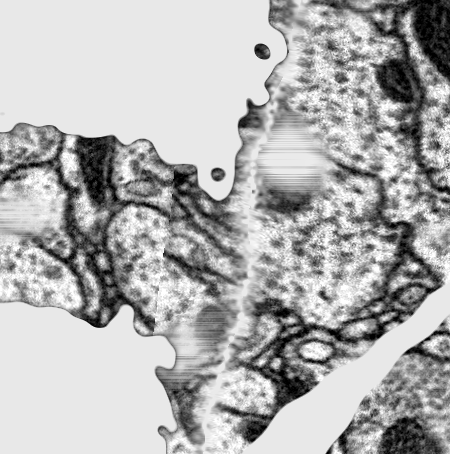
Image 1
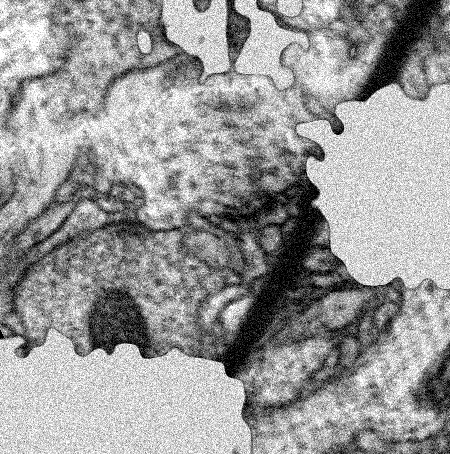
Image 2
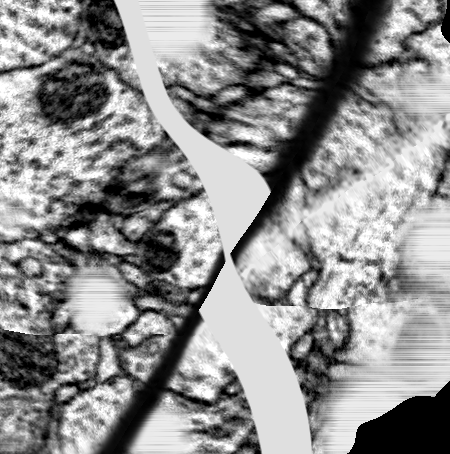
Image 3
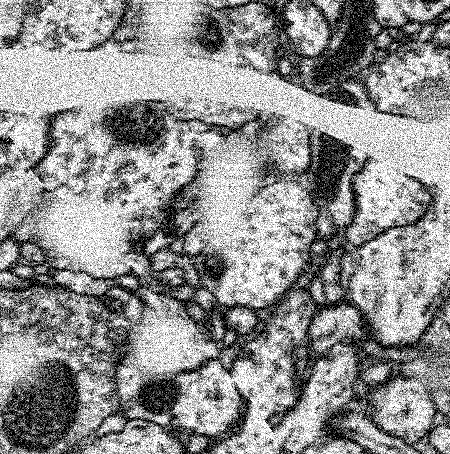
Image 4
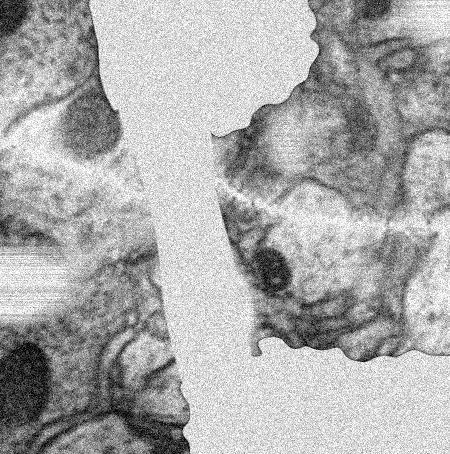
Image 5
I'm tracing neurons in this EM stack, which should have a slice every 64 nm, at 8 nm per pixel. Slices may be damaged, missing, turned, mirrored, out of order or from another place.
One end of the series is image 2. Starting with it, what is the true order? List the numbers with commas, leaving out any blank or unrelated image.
2, 5, 3, 1, 4

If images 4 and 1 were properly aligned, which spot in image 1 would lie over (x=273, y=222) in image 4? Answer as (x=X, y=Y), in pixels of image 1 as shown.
(x=153, y=248)

